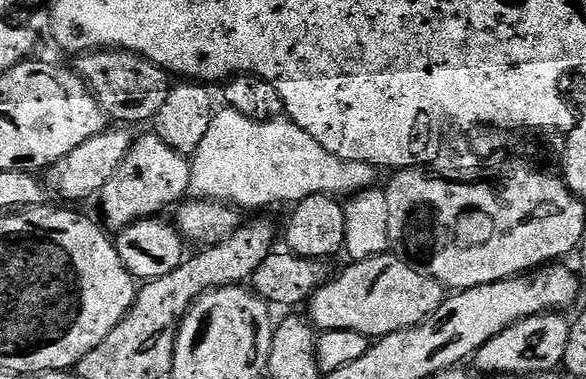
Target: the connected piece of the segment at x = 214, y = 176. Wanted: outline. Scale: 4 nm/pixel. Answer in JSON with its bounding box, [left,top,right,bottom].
[188,107,378,210]

